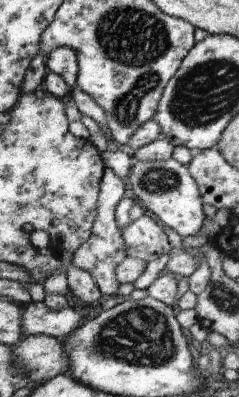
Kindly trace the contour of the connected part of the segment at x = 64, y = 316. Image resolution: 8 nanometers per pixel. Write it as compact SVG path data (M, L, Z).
M31 301L22 309L23 335L46 335L60 340L83 324L86 316L82 307L74 303L64 310L55 311L50 310L43 301Z

